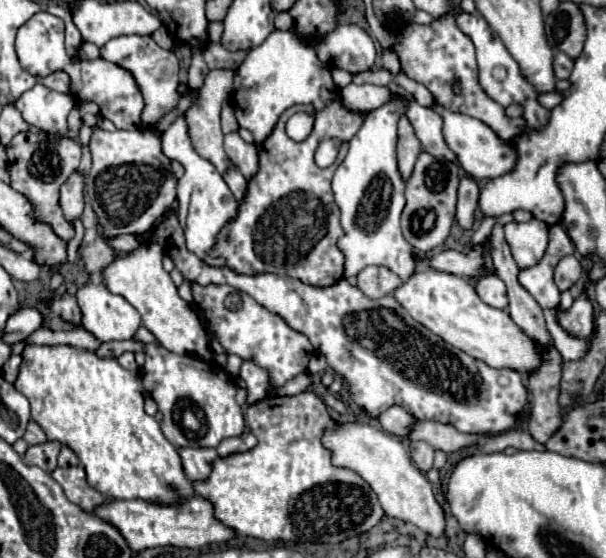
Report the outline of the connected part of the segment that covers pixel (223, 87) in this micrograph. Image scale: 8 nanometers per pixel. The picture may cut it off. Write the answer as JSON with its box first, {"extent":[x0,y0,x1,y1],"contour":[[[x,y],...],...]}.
{"extent":[184,69,248,201],"contour":[[[212,69],[208,75],[206,75],[206,83],[204,87],[198,91],[194,103],[186,109],[184,113],[184,119],[188,123],[188,133],[190,133],[190,139],[192,139],[192,145],[196,149],[196,153],[204,159],[208,159],[216,169],[218,173],[224,177],[224,181],[228,183],[228,187],[232,189],[234,197],[238,201],[242,201],[246,197],[246,185],[248,185],[248,179],[236,169],[236,165],[230,161],[230,157],[226,155],[224,151],[224,145],[222,145],[222,131],[220,131],[220,111],[222,111],[222,105],[230,101],[232,97],[232,79],[234,79],[234,71],[232,69]]]}

